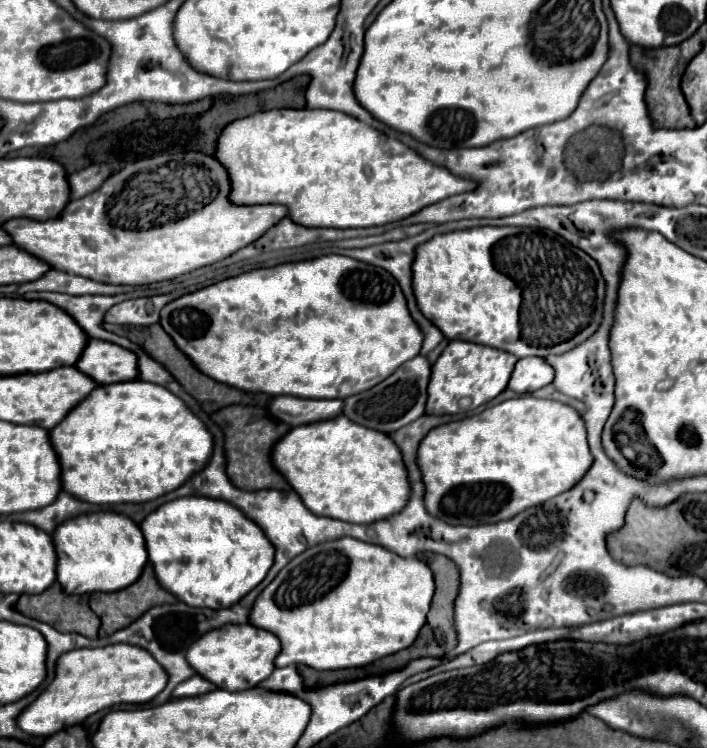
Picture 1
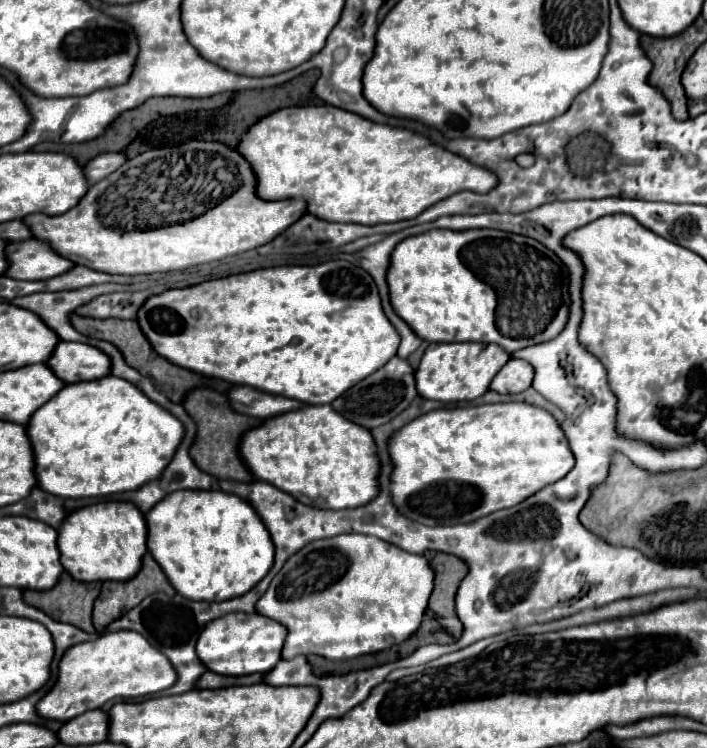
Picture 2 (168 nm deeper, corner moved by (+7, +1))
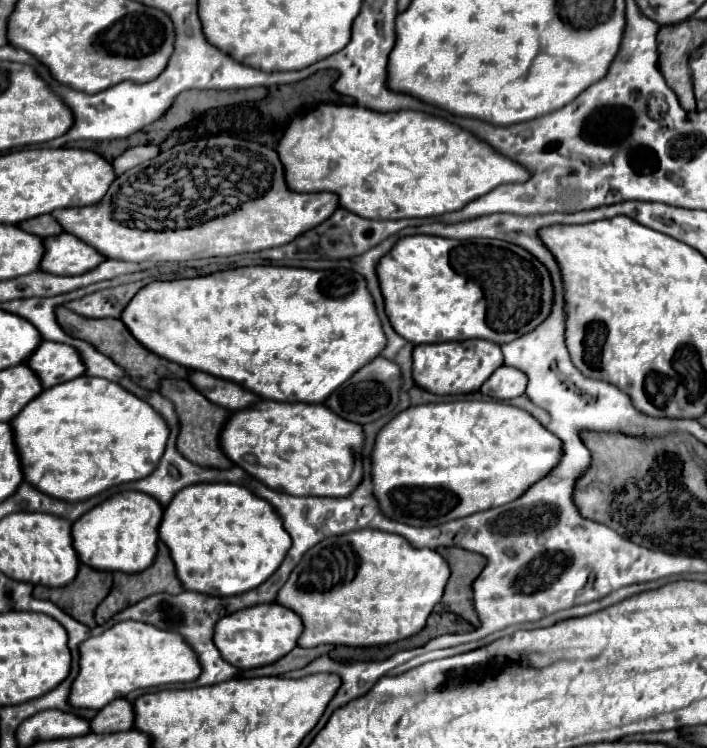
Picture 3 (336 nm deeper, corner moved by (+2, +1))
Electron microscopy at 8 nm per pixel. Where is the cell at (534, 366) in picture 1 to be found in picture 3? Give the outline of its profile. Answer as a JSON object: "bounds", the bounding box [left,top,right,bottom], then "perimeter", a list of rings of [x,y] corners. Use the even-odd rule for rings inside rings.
{"bounds":[480,365,528,399],"perimeter":[[[502,365],[490,375],[490,379],[480,387],[480,391],[494,399],[514,399],[524,393],[526,383],[528,379],[522,371],[518,371],[516,367]]]}

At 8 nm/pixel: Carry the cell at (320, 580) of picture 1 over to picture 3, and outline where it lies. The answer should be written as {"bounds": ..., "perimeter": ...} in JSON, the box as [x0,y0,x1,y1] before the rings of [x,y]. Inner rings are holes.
{"bounds":[276,529,450,647],"perimeter":[[[360,529],[328,537],[306,551],[278,591],[276,601],[302,619],[304,631],[298,647],[372,647],[396,643],[422,631],[448,577],[450,569],[440,553],[414,549],[394,533]]]}

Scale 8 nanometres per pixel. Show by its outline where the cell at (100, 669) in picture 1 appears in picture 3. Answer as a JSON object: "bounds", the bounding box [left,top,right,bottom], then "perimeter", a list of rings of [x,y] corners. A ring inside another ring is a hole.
{"bounds":[70,621,200,711],"perimeter":[[[122,621],[82,643],[80,671],[74,679],[74,687],[70,689],[70,705],[98,711],[130,691],[172,683],[190,683],[198,675],[200,665],[196,655],[180,635],[140,621]]]}

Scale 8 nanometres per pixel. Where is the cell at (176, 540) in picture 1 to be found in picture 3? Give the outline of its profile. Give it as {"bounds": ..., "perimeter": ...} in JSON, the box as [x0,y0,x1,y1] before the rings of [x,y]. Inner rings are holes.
{"bounds":[158,483,292,597],"perimeter":[[[200,483],[178,491],[164,509],[158,535],[170,549],[182,587],[218,597],[240,595],[262,585],[292,545],[272,505],[232,483]]]}

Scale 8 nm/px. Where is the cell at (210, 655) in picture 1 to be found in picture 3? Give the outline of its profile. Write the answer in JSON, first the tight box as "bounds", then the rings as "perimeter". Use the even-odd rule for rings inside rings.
{"bounds":[214,603,302,669],"perimeter":[[[266,603],[222,617],[214,627],[214,645],[220,651],[222,659],[226,659],[236,669],[254,669],[276,663],[278,659],[288,655],[296,647],[300,633],[302,621],[296,613],[280,607],[278,603]]]}

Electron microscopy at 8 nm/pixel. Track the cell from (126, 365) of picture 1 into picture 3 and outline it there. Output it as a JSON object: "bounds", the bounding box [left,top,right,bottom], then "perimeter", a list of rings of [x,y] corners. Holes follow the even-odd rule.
{"bounds":[28,341,86,389],"perimeter":[[[42,341],[28,359],[28,365],[40,377],[46,389],[86,375],[86,363],[82,363],[78,349],[64,343]]]}

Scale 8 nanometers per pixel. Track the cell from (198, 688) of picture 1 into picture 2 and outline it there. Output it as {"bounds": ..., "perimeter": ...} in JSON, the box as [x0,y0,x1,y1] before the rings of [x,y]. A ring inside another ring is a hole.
{"bounds":[197,673,265,689],"perimeter":[[[203,673],[197,687],[199,689],[215,689],[215,687],[227,687],[227,685],[253,685],[265,679],[265,673],[253,673],[253,675],[241,675],[241,677],[229,677],[229,675],[217,675],[217,673]]]}

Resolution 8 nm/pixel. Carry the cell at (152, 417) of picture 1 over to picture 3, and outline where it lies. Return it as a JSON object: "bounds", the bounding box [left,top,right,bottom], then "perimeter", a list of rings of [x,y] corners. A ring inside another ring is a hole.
{"bounds":[10,375,170,501],"perimeter":[[[90,375],[44,389],[42,395],[34,399],[34,403],[28,403],[28,407],[24,407],[10,425],[14,429],[24,479],[38,487],[38,491],[62,501],[84,501],[108,487],[144,479],[154,471],[154,467],[158,467],[170,435],[168,423],[146,401],[138,399],[114,381]]]}

